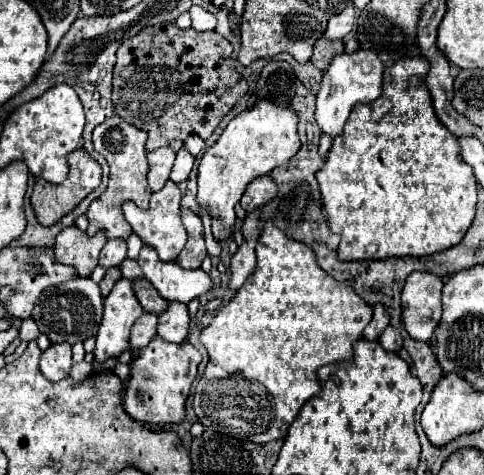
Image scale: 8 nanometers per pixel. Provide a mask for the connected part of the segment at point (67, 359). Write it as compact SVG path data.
M68 342L52 344L52 348L48 348L42 354L40 370L50 382L60 382L68 378L70 368L72 368L72 346Z

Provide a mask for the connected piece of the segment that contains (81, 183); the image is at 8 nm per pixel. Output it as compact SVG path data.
M78 148L78 150L70 152L68 166L70 166L68 178L62 184L48 184L46 180L36 180L36 184L34 184L34 192L32 192L30 200L32 200L32 208L34 208L34 214L36 214L36 220L42 226L50 226L56 220L60 220L74 206L78 206L94 188L100 186L102 168L100 168L100 164L92 156L88 156L88 152L84 148Z

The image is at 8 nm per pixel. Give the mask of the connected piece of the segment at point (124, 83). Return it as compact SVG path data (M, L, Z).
M172 22L146 26L136 36L122 42L118 48L118 60L114 66L112 82L112 104L114 112L134 124L140 130L148 132L146 150L158 150L168 146L172 140L186 140L190 134L198 134L208 140L218 128L220 120L246 96L248 84L236 72L230 58L232 44L216 32L196 32L194 28L178 28Z

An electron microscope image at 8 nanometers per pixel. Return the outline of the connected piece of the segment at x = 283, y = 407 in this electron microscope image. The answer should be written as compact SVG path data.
M270 222L264 224L256 254L258 266L254 274L202 330L200 340L208 350L210 362L202 376L204 384L196 386L192 406L204 428L238 440L266 444L284 438L306 400L320 392L316 370L330 362L348 362L352 358L352 346L362 338L364 328L372 320L372 308L352 288L348 290L326 274L306 244L286 238L284 232Z

